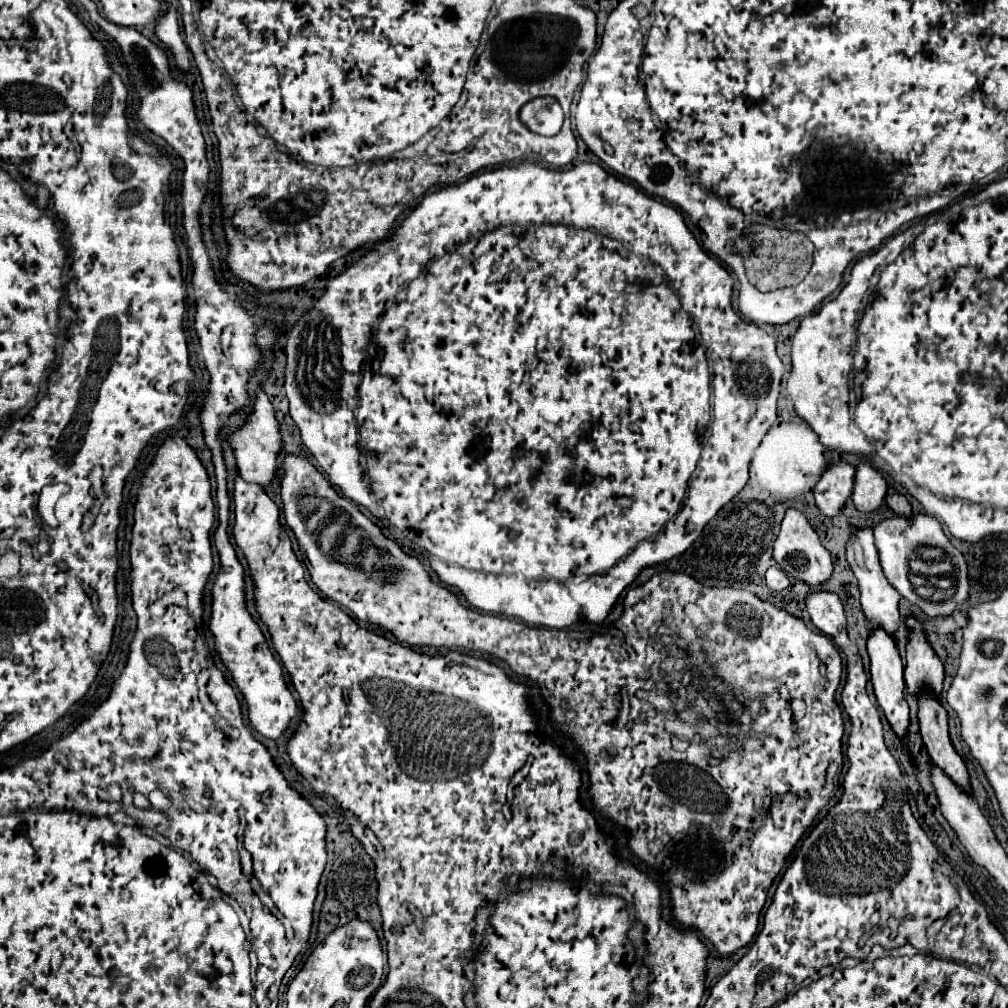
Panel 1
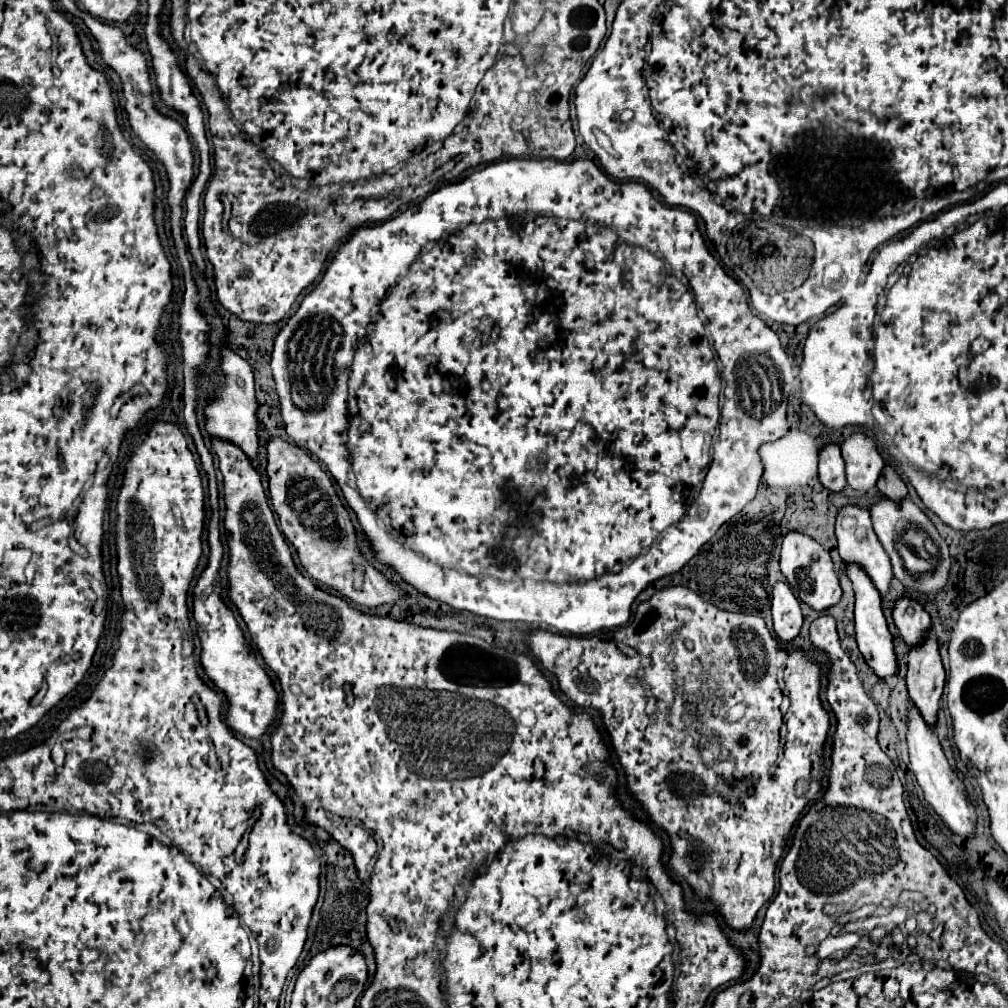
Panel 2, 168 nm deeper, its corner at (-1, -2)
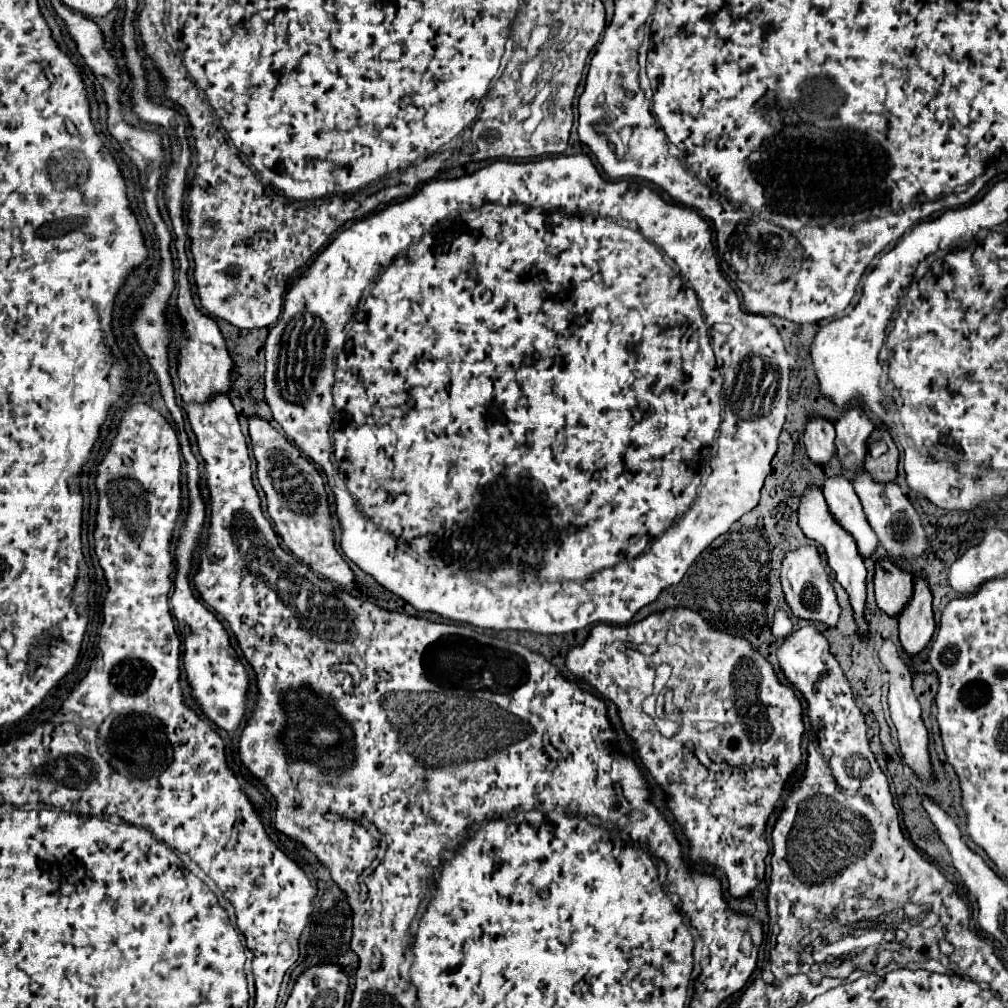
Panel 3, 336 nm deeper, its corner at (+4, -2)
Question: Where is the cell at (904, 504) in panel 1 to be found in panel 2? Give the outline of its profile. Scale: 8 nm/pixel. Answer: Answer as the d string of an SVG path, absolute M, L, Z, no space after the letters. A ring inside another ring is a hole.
M884 466L884 470L882 470L882 474L880 474L880 478L878 478L878 490L886 496L886 498L890 498L890 500L894 500L894 502L900 502L900 500L904 500L904 496L908 494L906 492L906 484L902 482L902 478L898 476L898 472L892 468L892 466Z

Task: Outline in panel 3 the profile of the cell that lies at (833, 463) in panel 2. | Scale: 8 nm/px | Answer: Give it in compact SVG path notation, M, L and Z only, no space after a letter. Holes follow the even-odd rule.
M813 416L805 428L807 456L817 464L825 466L835 456L835 428L825 418Z

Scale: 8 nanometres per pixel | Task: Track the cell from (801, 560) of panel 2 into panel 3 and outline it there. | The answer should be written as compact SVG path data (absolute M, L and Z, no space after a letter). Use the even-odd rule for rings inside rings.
M799 546L795 550L789 550L781 560L781 586L785 592L785 600L791 608L791 612L799 618L813 620L813 622L825 622L829 626L837 624L839 618L839 604L835 590L827 578L827 572L821 564L819 552L815 546Z

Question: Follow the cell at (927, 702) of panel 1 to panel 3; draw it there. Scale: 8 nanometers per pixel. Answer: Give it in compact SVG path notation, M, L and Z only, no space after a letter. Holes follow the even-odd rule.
M915 580L913 600L899 614L899 640L903 652L913 660L929 644L935 632L935 620L931 610L931 592L923 580Z

